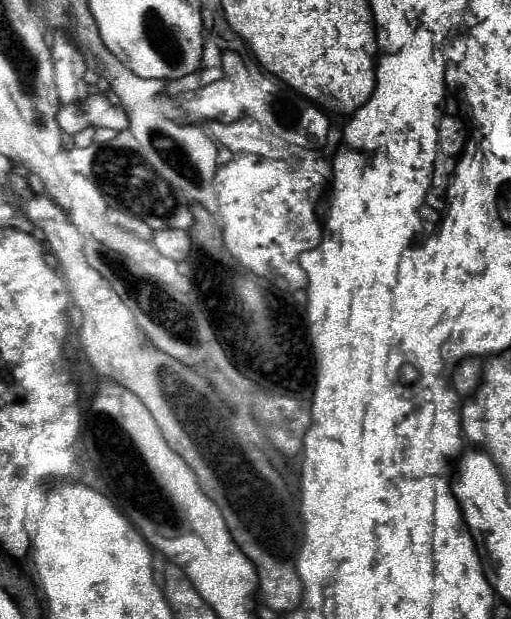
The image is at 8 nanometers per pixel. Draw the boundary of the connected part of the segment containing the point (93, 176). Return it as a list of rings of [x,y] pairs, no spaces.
[[[123,129],[107,143],[95,143],[85,149],[71,149],[67,157],[75,173],[85,175],[99,187],[109,207],[143,219],[151,229],[189,229],[195,223],[189,207],[175,197],[173,187],[155,171],[155,167],[151,167],[151,163],[145,163],[139,153],[139,143],[129,129]]]

